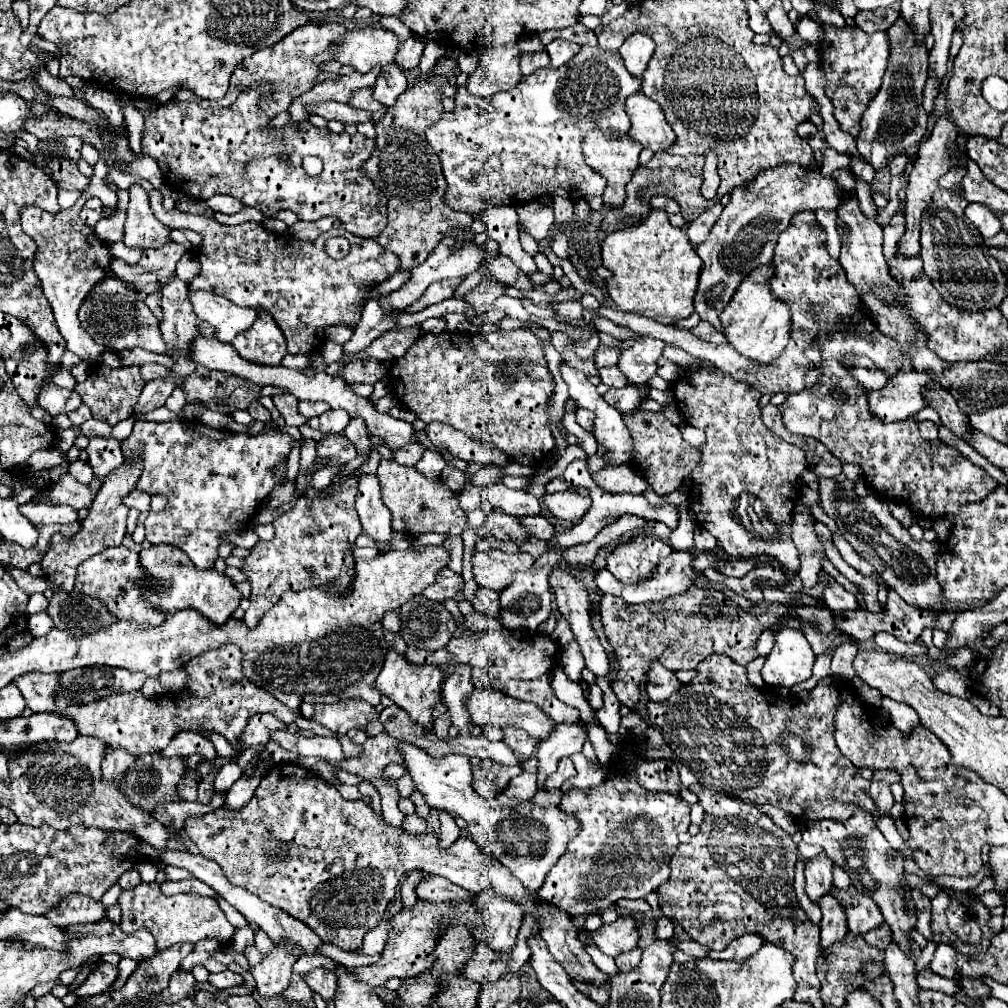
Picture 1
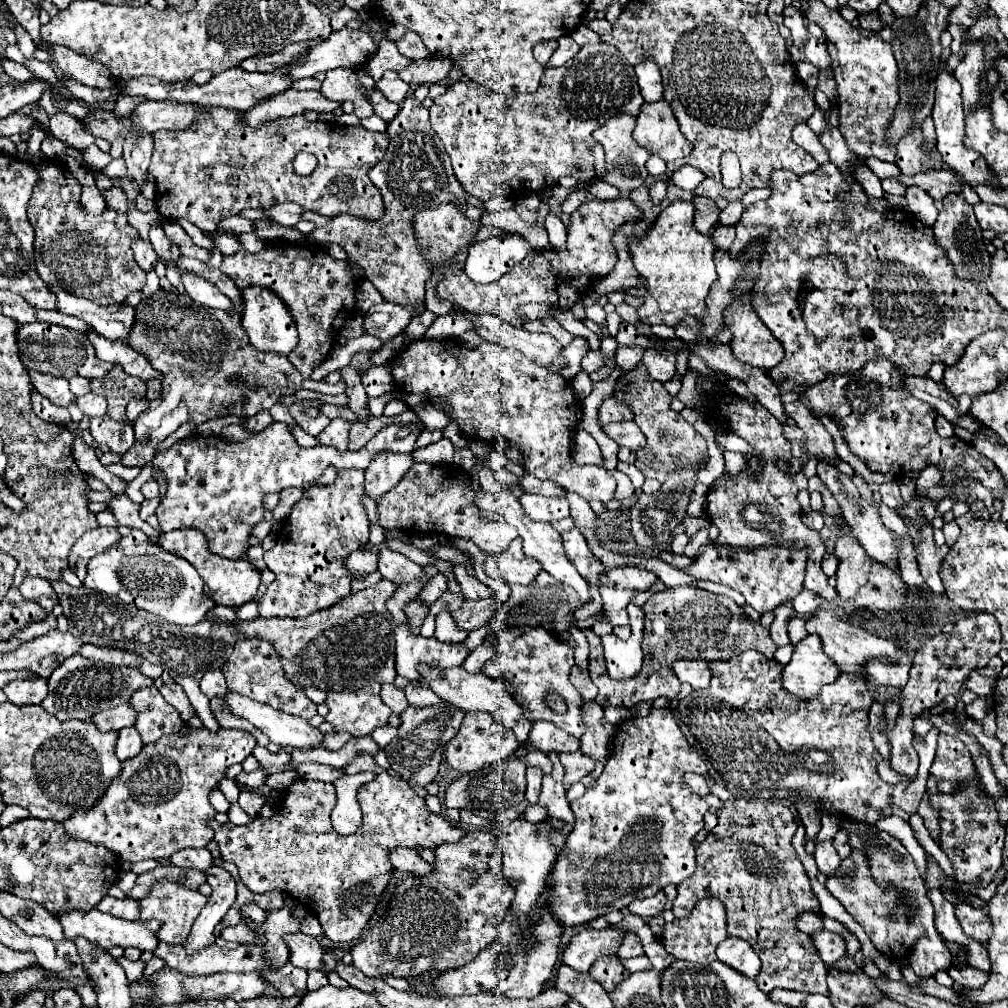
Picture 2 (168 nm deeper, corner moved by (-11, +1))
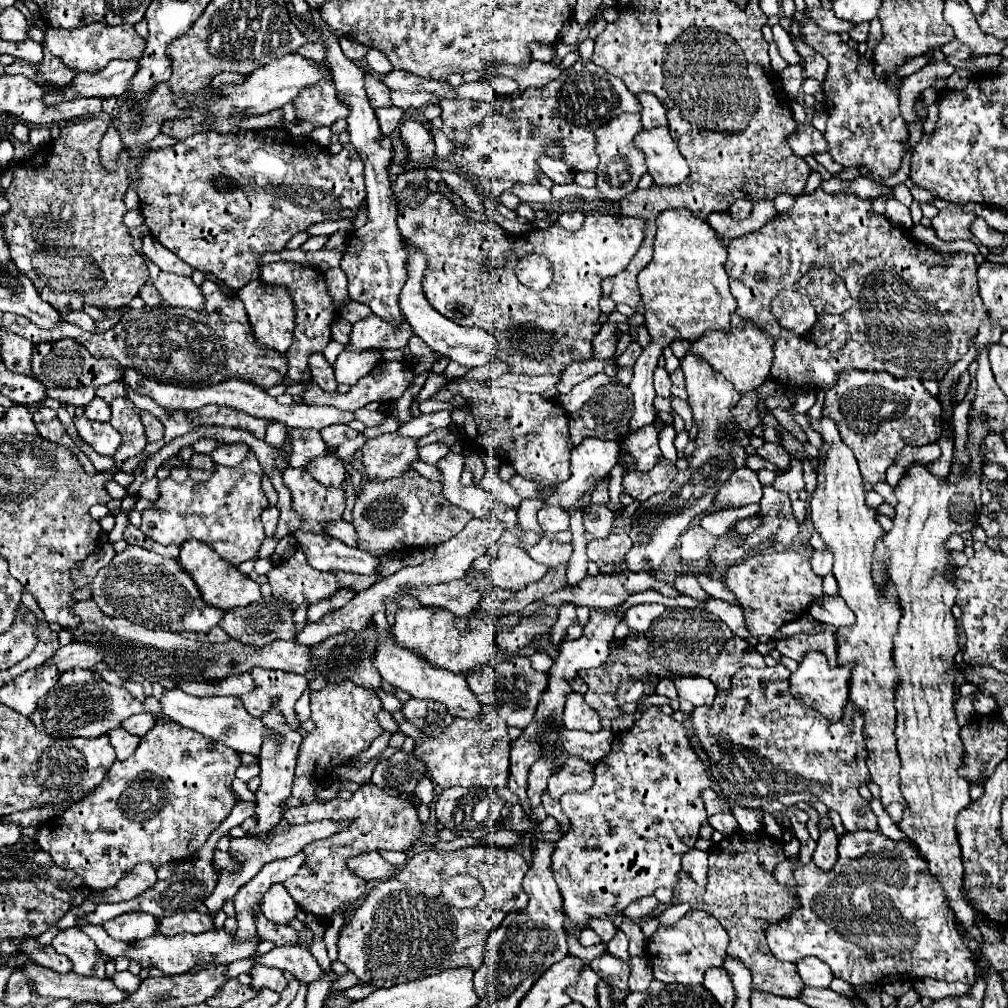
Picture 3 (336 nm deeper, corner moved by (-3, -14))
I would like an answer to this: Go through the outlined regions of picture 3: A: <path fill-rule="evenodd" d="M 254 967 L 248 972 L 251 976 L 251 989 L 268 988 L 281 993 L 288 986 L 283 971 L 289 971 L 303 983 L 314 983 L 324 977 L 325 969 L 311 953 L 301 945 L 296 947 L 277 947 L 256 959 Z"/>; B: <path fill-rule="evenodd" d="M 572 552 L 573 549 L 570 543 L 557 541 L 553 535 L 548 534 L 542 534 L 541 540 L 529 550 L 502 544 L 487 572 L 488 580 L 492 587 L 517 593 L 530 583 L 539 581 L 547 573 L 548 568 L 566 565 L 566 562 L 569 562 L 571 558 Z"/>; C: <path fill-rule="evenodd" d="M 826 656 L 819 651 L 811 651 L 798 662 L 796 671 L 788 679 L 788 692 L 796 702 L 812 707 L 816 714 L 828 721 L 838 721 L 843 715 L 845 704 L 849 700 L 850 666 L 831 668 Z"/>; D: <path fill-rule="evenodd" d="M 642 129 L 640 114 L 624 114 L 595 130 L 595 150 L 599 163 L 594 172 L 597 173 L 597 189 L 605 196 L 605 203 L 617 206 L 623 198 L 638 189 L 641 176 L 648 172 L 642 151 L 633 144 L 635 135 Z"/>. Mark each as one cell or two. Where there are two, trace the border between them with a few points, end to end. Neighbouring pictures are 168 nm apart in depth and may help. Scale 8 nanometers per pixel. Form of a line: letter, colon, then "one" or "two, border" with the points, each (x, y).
A: two, border (255, 963), (274, 966), (282, 971)
B: two, border (527, 550), (526, 552), (532, 558), (548, 567)
C: one
D: one

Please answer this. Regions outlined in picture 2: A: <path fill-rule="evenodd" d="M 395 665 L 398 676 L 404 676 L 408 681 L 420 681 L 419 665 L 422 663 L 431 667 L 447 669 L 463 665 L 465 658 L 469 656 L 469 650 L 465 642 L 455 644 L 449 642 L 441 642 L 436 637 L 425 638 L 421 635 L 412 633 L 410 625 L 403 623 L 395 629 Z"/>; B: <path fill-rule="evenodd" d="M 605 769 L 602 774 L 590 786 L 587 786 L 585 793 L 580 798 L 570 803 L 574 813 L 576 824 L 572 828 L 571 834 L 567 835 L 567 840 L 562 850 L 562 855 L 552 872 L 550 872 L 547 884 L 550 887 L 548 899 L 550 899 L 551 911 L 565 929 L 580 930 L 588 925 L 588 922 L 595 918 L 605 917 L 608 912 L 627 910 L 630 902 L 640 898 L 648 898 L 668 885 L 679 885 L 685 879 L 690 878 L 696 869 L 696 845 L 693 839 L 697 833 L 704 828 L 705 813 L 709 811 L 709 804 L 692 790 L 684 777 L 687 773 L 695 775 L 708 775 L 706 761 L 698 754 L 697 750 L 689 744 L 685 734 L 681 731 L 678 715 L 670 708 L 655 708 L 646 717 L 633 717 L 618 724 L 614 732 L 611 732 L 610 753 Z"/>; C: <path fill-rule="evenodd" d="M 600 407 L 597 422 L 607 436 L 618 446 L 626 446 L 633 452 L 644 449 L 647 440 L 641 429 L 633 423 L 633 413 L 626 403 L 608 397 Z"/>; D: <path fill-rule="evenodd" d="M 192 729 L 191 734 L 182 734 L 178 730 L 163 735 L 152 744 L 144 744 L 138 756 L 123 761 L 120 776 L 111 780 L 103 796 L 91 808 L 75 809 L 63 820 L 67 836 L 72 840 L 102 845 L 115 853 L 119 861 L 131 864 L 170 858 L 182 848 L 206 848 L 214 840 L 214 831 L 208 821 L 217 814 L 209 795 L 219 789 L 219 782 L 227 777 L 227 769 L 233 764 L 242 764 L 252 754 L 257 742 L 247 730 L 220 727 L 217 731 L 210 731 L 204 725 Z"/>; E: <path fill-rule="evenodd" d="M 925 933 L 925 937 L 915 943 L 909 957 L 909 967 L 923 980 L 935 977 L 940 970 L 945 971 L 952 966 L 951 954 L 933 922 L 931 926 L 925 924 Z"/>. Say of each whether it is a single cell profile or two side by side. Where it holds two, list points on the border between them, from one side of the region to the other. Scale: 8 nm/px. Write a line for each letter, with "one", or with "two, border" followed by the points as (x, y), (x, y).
A: one
B: one
C: two, border (631, 421), (623, 420), (609, 423), (604, 430)
D: one
E: one

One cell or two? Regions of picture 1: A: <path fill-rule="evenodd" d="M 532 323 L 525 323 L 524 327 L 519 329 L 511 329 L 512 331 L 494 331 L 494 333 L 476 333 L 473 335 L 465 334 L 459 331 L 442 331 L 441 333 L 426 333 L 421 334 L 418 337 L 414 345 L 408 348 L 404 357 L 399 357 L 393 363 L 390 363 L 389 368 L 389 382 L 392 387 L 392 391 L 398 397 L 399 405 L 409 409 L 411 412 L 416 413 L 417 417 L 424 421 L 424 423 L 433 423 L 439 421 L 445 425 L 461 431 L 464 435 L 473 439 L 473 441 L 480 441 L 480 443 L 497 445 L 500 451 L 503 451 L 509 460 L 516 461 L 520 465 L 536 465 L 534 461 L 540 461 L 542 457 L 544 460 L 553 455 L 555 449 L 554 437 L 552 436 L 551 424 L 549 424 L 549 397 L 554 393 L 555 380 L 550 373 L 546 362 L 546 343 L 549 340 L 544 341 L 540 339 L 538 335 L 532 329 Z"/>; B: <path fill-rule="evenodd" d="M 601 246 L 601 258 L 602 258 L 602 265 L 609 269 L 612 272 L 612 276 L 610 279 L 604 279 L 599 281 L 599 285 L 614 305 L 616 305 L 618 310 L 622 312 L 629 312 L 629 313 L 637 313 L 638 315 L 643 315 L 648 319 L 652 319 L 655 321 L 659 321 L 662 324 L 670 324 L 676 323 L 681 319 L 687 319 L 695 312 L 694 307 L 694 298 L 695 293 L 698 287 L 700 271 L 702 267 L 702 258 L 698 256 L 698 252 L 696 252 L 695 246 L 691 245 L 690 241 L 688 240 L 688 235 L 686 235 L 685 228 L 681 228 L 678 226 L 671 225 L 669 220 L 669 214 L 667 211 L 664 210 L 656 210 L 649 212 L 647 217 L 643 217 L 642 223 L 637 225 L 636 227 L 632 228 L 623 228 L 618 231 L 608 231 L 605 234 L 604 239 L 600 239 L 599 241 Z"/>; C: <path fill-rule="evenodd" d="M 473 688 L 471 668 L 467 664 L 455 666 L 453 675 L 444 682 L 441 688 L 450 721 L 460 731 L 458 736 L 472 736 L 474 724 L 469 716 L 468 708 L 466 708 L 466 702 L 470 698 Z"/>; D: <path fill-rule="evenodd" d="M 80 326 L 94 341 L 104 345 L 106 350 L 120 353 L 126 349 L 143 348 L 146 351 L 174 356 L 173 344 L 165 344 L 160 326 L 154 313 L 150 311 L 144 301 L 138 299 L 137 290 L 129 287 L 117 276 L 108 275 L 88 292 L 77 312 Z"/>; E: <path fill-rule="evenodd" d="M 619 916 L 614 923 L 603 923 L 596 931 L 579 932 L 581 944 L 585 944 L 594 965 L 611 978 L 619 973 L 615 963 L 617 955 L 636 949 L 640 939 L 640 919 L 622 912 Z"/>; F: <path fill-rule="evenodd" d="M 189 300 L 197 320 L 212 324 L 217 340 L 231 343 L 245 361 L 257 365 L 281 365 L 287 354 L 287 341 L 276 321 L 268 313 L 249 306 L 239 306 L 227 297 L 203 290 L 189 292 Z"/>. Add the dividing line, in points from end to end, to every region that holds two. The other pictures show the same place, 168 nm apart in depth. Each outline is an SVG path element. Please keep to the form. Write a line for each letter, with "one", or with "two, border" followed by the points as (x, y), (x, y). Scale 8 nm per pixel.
A: one
B: one
C: one
D: one
E: two, border (585, 944), (592, 942), (602, 952), (614, 958)
F: two, border (258, 310), (257, 318), (253, 323), (230, 342)

